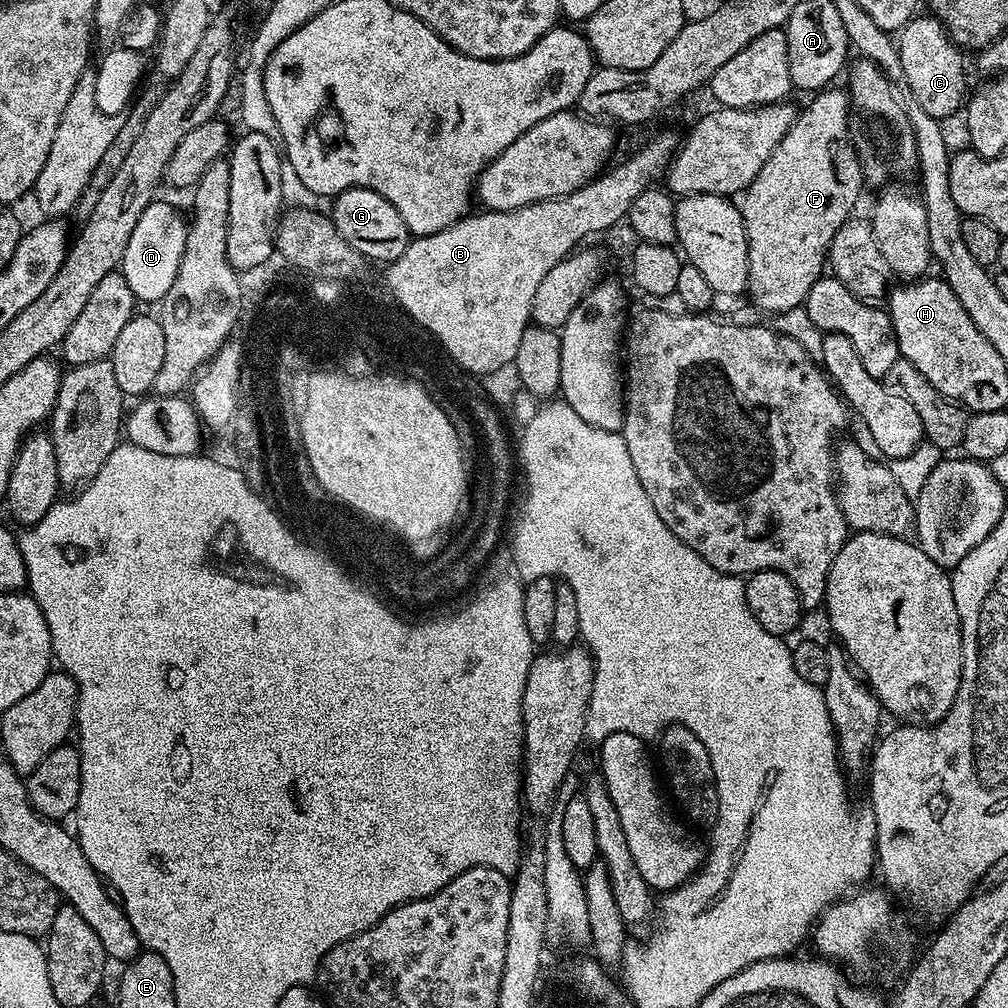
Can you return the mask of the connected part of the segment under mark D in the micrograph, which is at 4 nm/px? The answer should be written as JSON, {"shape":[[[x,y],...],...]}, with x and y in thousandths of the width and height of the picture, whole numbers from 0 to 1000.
{"shape":[[[162,196],[152,198],[145,208],[141,208],[141,216],[137,216],[137,224],[133,224],[133,232],[129,232],[129,240],[125,244],[125,252],[121,269],[125,280],[129,280],[129,288],[136,299],[152,298],[158,300],[173,284],[173,276],[177,272],[177,260],[181,260],[181,248],[185,244],[187,222],[185,214]]]}

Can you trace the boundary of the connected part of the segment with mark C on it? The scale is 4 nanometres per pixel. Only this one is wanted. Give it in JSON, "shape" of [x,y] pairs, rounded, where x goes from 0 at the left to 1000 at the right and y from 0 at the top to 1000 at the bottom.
{"shape":[[[910,14],[893,29],[891,33],[891,47],[895,58],[895,69],[899,69],[900,90],[927,118],[934,121],[939,120],[939,115],[944,115],[948,110],[955,108],[958,103],[958,90],[956,91],[956,56],[944,37],[940,35],[939,28],[929,19],[928,15]]]}

